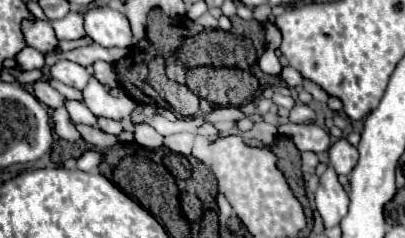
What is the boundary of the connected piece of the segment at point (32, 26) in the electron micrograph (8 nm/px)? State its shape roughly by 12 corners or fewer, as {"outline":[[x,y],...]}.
{"outline":[[24,21],[28,47],[42,55],[58,53],[50,23]]}

